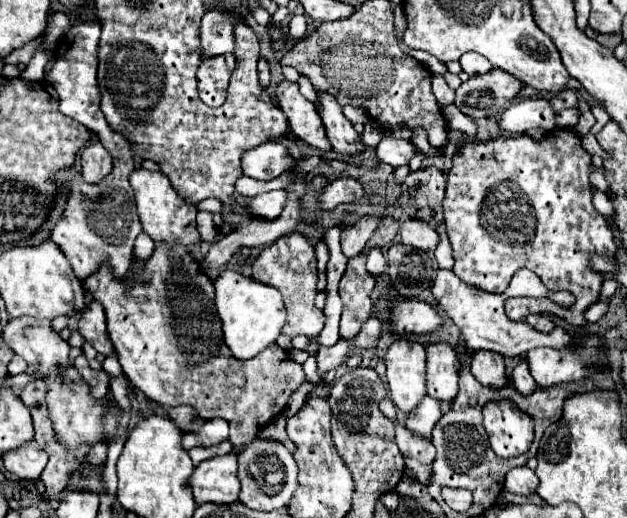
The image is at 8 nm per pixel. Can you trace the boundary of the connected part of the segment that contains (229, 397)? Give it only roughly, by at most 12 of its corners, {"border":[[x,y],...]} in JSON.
{"border":[[187,246],[83,280],[129,382],[257,438],[307,380],[239,360]]}

